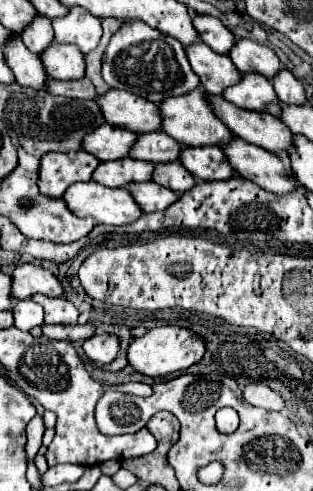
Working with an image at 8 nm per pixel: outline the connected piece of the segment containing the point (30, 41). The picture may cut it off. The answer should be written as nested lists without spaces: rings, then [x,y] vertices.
[[[37,17],[37,21],[33,21],[33,25],[29,25],[23,35],[21,35],[21,41],[25,43],[25,47],[35,53],[35,55],[41,55],[45,49],[51,47],[53,43],[53,27],[51,27],[51,21],[45,19],[45,17]]]

